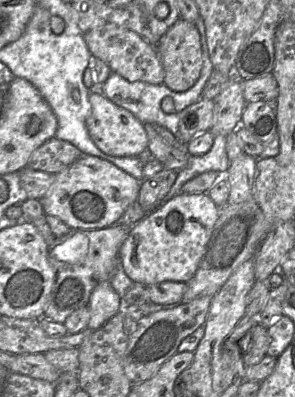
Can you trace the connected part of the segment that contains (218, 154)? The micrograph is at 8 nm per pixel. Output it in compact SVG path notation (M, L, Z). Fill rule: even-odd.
M217 134L214 136L213 145L207 153L190 156L187 166L177 172L176 181L163 199L162 204L181 193L182 186L194 177L208 171L217 171L223 175L228 170L229 165L230 161L226 151L226 136Z

